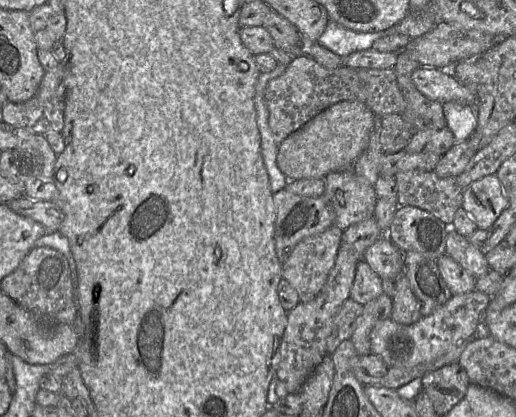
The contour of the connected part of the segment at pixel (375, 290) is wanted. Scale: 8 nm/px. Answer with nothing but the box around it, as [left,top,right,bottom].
[350,258,384,305]

